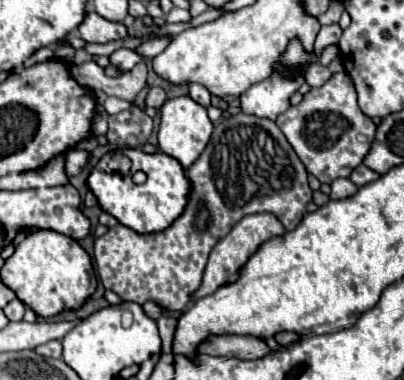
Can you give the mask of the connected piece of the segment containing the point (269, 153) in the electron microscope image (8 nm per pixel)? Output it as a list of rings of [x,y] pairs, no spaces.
[[[238,113],[222,119],[202,151],[202,155],[194,161],[190,169],[186,169],[186,177],[190,181],[190,195],[182,215],[164,231],[140,235],[126,225],[116,225],[106,231],[106,235],[98,237],[94,243],[98,273],[102,285],[124,301],[144,303],[156,301],[168,309],[182,311],[190,305],[190,295],[200,287],[206,259],[212,247],[226,235],[230,229],[246,215],[252,213],[274,213],[286,231],[298,227],[298,223],[306,215],[306,205],[312,199],[312,189],[308,187],[308,171],[294,153],[292,145],[286,141],[284,133],[270,119]]]

